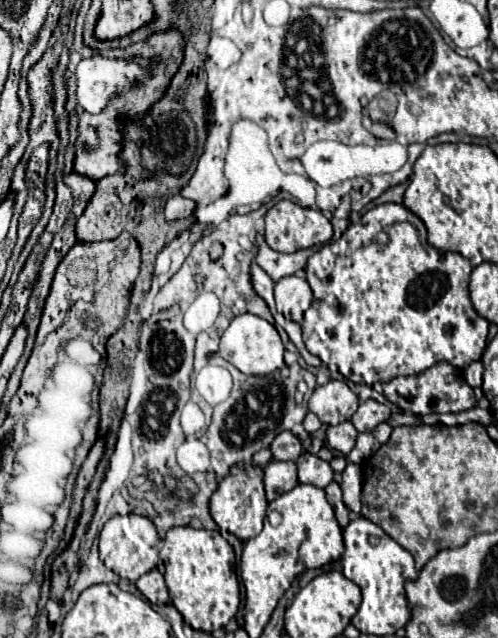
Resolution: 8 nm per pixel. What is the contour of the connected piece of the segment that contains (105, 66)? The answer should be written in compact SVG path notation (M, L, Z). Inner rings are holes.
M101 54L89 58L89 60L81 60L75 68L75 76L77 76L77 104L83 106L85 112L91 112L91 114L97 114L101 112L109 98L119 94L119 92L125 92L129 90L131 82L133 80L141 80L145 70L149 68L149 60L145 58L139 58L139 60L133 60L133 62L127 62L127 60L109 60Z

